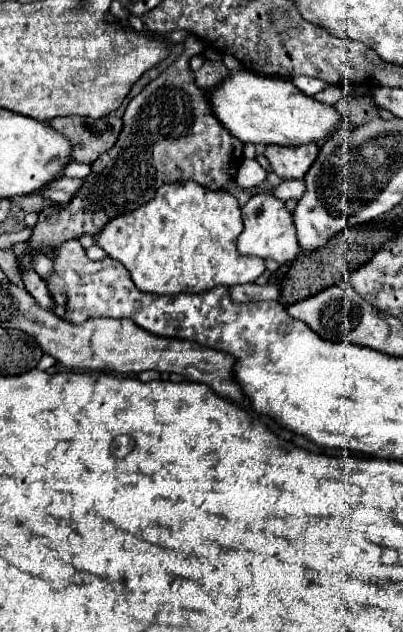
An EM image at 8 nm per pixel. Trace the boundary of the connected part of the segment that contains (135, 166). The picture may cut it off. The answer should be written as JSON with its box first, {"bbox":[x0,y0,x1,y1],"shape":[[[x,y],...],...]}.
{"bbox":[18,59,244,273],"shape":[[[178,59],[128,103],[118,141],[92,163],[92,173],[76,195],[68,203],[40,211],[40,219],[26,241],[28,253],[18,257],[18,273],[34,271],[32,253],[50,253],[70,239],[98,235],[108,221],[148,203],[156,189],[166,183],[192,179],[208,189],[222,189],[234,179],[242,155],[244,143],[218,121],[208,91],[196,85],[186,59]]]}

